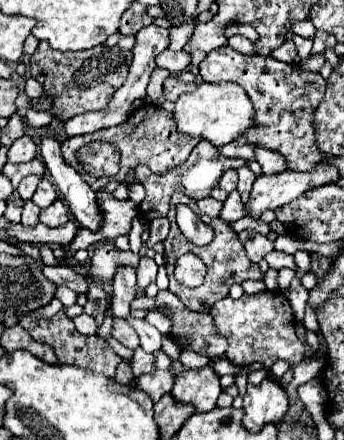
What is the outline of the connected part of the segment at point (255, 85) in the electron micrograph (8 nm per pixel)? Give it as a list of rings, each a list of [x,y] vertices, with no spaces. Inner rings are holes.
[[[224,45],[206,55],[200,65],[200,77],[206,83],[232,81],[244,87],[256,109],[256,125],[242,135],[250,143],[282,153],[288,161],[288,167],[296,171],[308,171],[312,169],[312,165],[324,159],[324,155],[316,147],[312,123],[316,105],[320,105],[326,89],[326,81],[320,73],[312,73],[302,69],[300,65],[288,65],[272,57],[242,55],[232,47]]]

